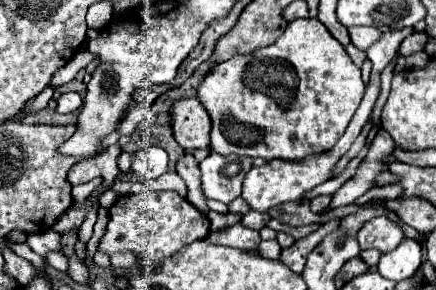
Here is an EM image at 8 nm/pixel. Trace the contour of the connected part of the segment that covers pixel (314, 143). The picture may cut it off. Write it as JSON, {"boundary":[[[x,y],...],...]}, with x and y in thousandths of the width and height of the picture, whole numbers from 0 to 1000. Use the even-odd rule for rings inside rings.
{"boundary":[[[693,62],[693,69],[674,69],[661,83],[661,97],[651,103],[651,117],[624,152],[624,159],[610,159],[601,172],[587,172],[573,200],[569,186],[564,193],[546,193],[546,200],[532,200],[528,214],[509,214],[509,221],[495,221],[482,255],[468,269],[468,283],[454,297],[454,338],[459,352],[472,366],[482,407],[486,407],[486,517],[500,524],[500,531],[514,531],[514,538],[528,538],[528,531],[541,531],[541,538],[573,538],[573,545],[606,545],[606,552],[633,552],[633,545],[651,545],[651,552],[693,552],[711,531],[734,531],[734,524],[748,524],[757,517],[775,483],[780,469],[794,455],[794,434],[803,428],[812,386],[821,379],[826,352],[830,352],[830,331],[835,331],[835,310],[839,310],[839,290],[830,283],[830,262],[826,262],[826,234],[812,228],[812,214],[803,207],[803,193],[794,186],[794,172],[784,166],[784,152],[748,103],[748,90],[729,69],[729,62]]]}

